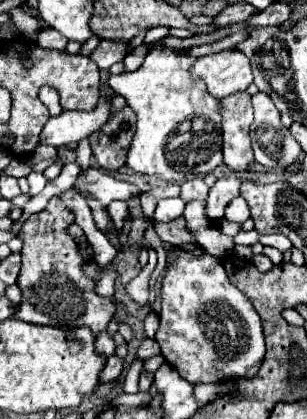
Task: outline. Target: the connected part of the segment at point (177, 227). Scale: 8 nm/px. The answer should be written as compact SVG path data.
M178 217L170 223L156 223L154 229L156 229L156 233L162 241L166 241L170 245L176 245L176 247L180 247L188 241L194 241L194 237L190 235L190 231L184 225L184 217Z

